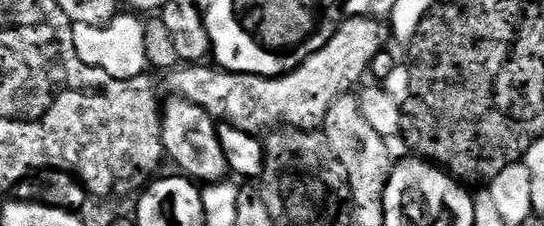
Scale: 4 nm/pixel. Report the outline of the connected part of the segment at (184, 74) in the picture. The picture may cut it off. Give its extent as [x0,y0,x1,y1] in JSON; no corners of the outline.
[170,16,389,135]

